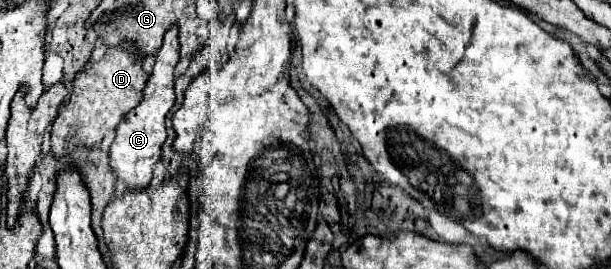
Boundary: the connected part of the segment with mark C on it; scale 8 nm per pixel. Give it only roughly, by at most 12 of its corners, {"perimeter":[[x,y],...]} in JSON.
{"perimeter":[[177,29],[165,33],[143,101],[117,127],[109,165],[147,189],[175,105]]}

